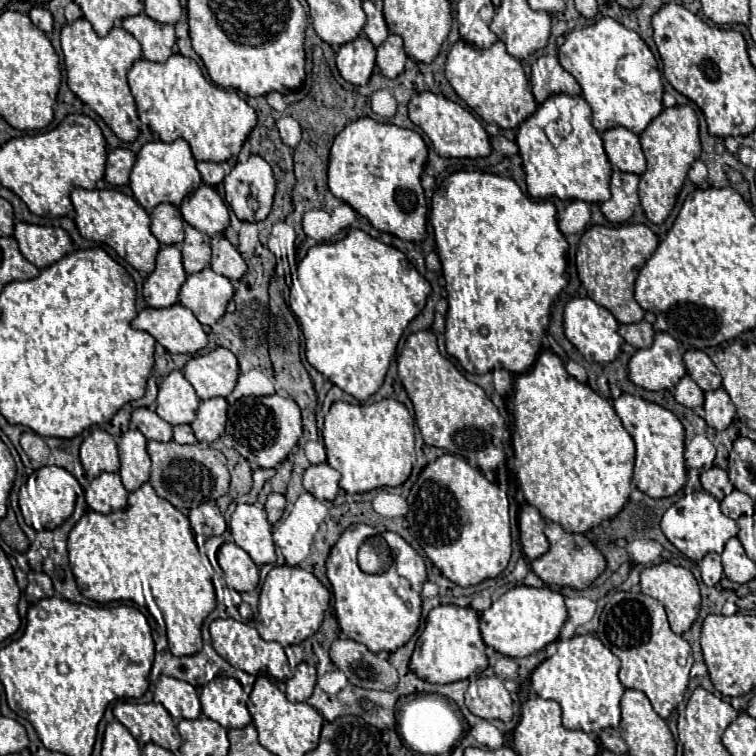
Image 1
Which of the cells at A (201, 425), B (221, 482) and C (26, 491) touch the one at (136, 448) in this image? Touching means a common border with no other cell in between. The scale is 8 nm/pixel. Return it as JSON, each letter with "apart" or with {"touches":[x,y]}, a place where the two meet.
{"A":"apart","B":{"touches":[150,461]},"C":"apart"}

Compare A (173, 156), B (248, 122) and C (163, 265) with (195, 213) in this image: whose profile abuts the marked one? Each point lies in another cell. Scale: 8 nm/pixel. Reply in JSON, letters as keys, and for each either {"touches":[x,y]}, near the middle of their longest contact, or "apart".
{"A":{"touches":[190,194]},"B":"apart","C":"apart"}

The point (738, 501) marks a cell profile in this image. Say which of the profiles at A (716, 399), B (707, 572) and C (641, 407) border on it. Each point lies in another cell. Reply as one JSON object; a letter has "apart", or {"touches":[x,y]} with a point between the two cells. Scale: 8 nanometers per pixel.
{"A":"apart","B":"apart","C":"apart"}

